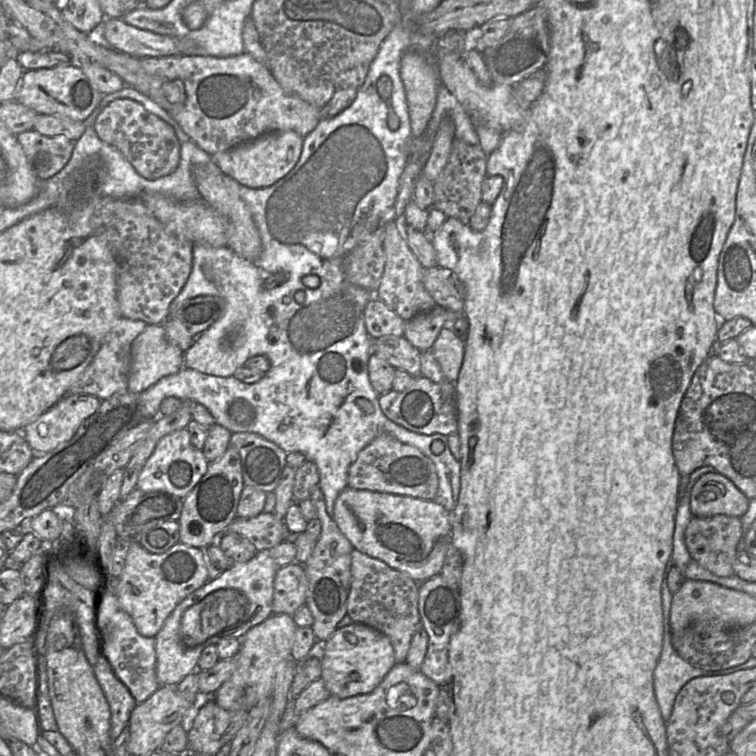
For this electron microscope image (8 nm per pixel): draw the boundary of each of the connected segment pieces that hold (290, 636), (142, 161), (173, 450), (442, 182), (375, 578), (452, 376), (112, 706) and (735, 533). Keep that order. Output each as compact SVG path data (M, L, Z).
M272 614L252 627L240 639L239 661L232 675L220 686L212 698L225 710L249 711L260 700L272 695L275 667L283 660L292 659L292 646L297 625L289 614Z
M134 100L110 102L97 116L93 128L103 142L118 149L136 172L148 180L169 175L179 164L180 143L172 126Z
M183 428L157 443L139 474L136 488L145 493L165 492L184 499L206 473L208 465L202 450L192 445L187 428Z
M454 138L447 164L434 181L432 207L443 212L448 218L455 218L468 224L481 202L481 186L486 177L487 155L479 145L471 145Z
M355 548L352 550L347 614L354 622L368 625L386 635L393 646L396 663L405 662L412 637L421 625L418 588L419 583L404 572Z
M442 328L430 351L437 360L445 380L455 383L464 357L465 343L450 328Z
M101 653L92 668L109 705L111 740L114 741L128 725L131 712L137 702L128 688L117 678L110 663Z
M718 514L711 517L693 516L684 533L685 544L693 560L717 576L734 575L733 563L742 537L742 521L736 516Z

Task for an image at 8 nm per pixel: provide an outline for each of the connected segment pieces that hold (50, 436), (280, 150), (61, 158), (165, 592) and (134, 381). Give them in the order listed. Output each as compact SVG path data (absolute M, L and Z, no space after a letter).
M64 395L36 420L23 427L20 433L34 451L34 455L45 454L70 440L79 425L100 404L101 400L93 395Z
M281 131L265 134L255 140L212 156L221 171L248 188L265 188L283 178L298 162L304 137L295 131Z
M34 129L18 134L17 139L40 182L64 168L75 146L75 141L64 135L45 136Z
M178 542L162 554L153 554L145 550L140 543L131 543L122 574L119 578L120 581L115 590L115 596L121 607L130 615L140 635L155 638L176 606L209 580L205 551L204 549Z
M162 324L148 325L132 342L127 390L140 394L184 366L184 352L168 337Z

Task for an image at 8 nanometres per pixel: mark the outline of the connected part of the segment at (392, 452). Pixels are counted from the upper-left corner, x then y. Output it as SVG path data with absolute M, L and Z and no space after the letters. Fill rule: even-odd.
M381 434L365 446L348 469L348 486L433 500L438 490L438 475L433 462L414 446L389 434Z

